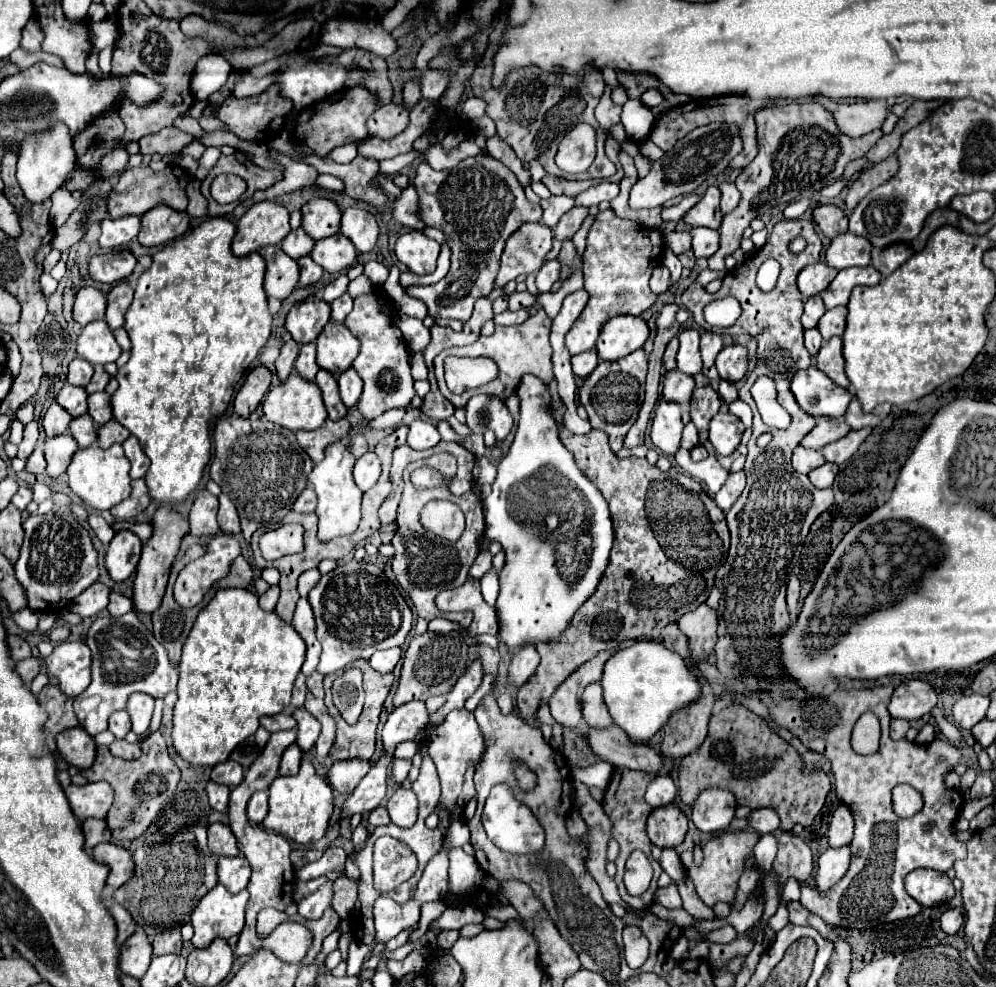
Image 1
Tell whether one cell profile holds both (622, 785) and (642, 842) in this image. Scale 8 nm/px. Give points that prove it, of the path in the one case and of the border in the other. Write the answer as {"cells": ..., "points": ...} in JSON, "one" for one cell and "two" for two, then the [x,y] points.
{"cells":"one","points":[[630,829]]}

